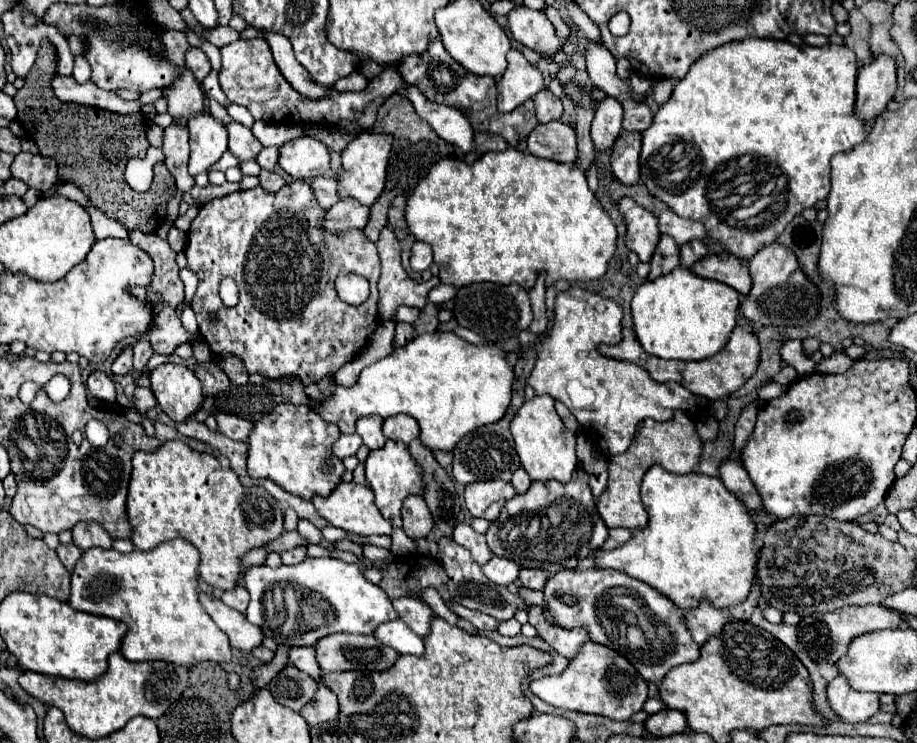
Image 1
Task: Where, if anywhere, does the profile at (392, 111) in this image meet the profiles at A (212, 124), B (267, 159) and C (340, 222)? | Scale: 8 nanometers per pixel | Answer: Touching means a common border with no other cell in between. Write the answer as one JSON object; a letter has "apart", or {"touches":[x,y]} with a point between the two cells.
{"A":"apart","B":"apart","C":{"touches":[368,217]}}

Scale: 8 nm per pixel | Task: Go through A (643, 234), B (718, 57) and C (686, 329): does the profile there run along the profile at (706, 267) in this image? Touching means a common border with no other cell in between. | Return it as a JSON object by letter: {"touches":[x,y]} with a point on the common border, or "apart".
{"A":"apart","B":{"touches":[734,255]},"C":{"touches":[716,280]}}

